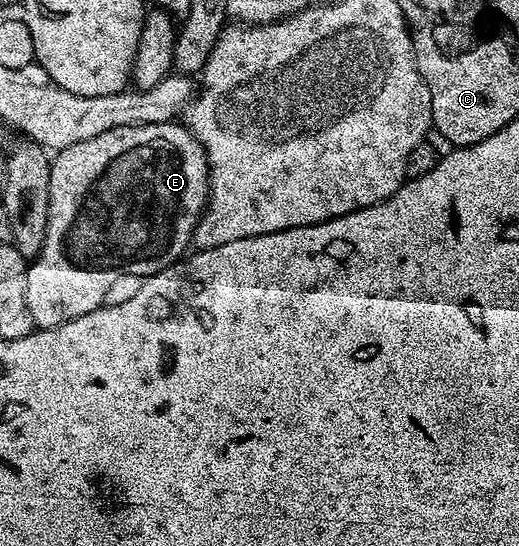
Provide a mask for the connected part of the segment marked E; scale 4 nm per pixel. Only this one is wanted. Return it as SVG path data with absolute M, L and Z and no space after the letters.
M178 121L162 122L161 124L141 124L113 128L109 132L101 132L101 136L92 136L90 140L81 140L81 144L69 144L69 148L58 151L51 158L49 172L49 216L45 224L45 240L41 244L41 252L30 259L27 267L27 307L36 327L41 330L52 330L54 326L65 324L69 320L77 320L97 307L103 305L105 291L115 283L120 276L141 276L146 278L161 272L166 266L180 261L188 253L187 245L193 242L195 226L207 208L207 192L209 175L207 173L207 153L186 126Z

